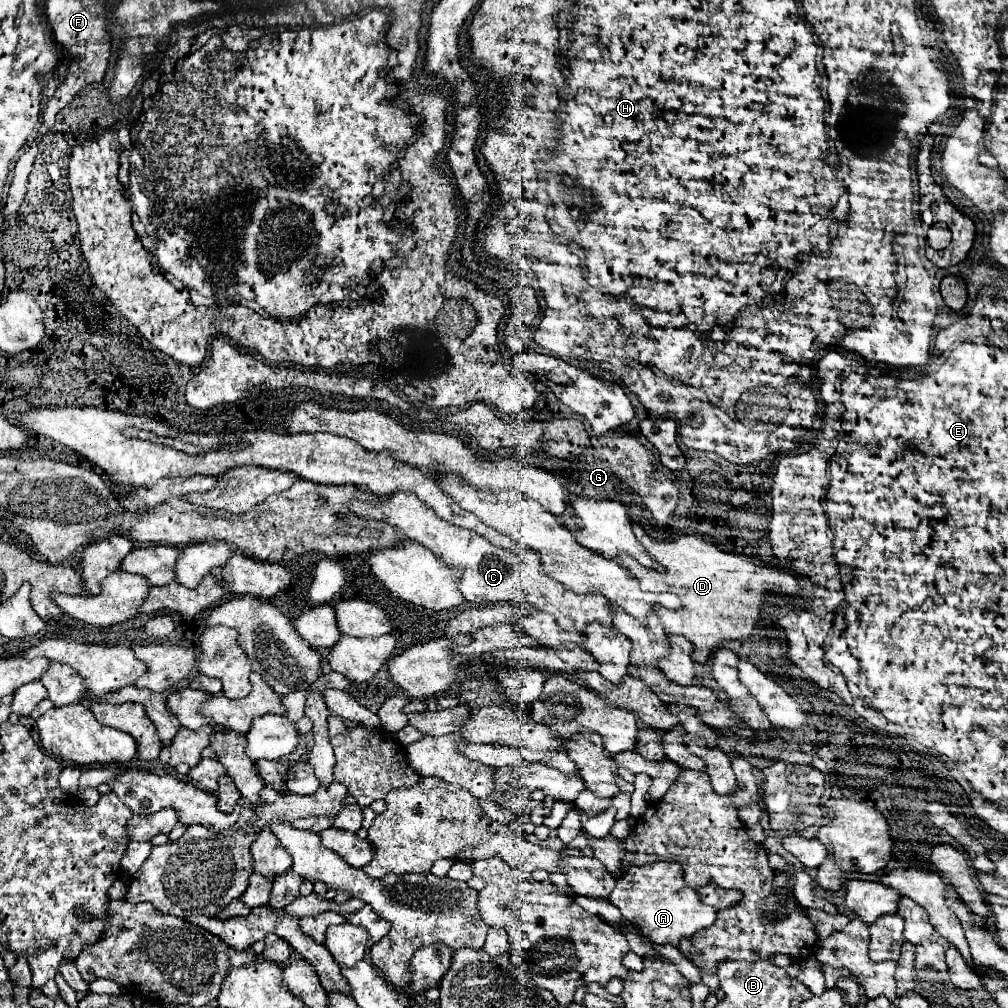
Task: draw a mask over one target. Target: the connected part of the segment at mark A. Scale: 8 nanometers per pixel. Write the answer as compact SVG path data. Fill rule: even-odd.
M652 862L630 868L616 880L610 902L622 912L626 920L638 920L640 930L656 944L678 946L680 938L692 936L694 932L708 928L716 920L716 910L706 906L694 888L686 886L682 866L672 862ZM644 878L652 878L652 892L644 894Z

